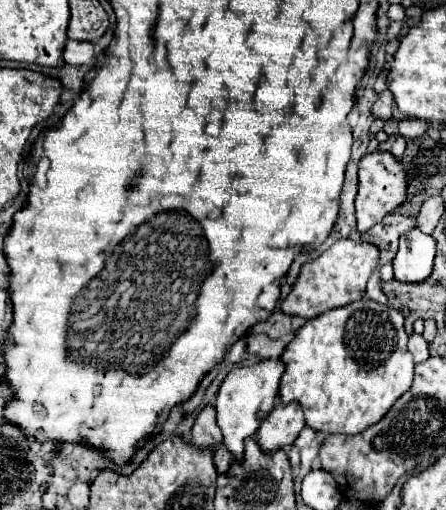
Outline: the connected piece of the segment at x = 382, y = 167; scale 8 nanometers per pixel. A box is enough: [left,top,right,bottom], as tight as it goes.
[355,152,407,232]

